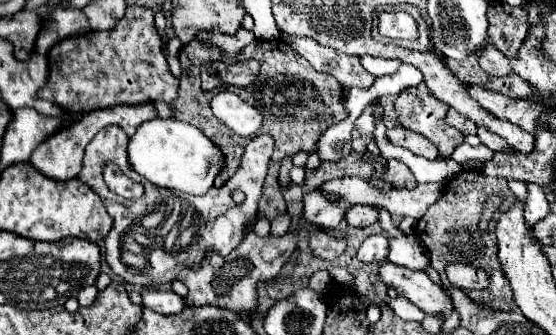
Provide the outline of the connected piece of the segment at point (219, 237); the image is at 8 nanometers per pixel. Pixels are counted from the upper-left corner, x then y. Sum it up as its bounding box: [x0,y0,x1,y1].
[77,125,273,289]

